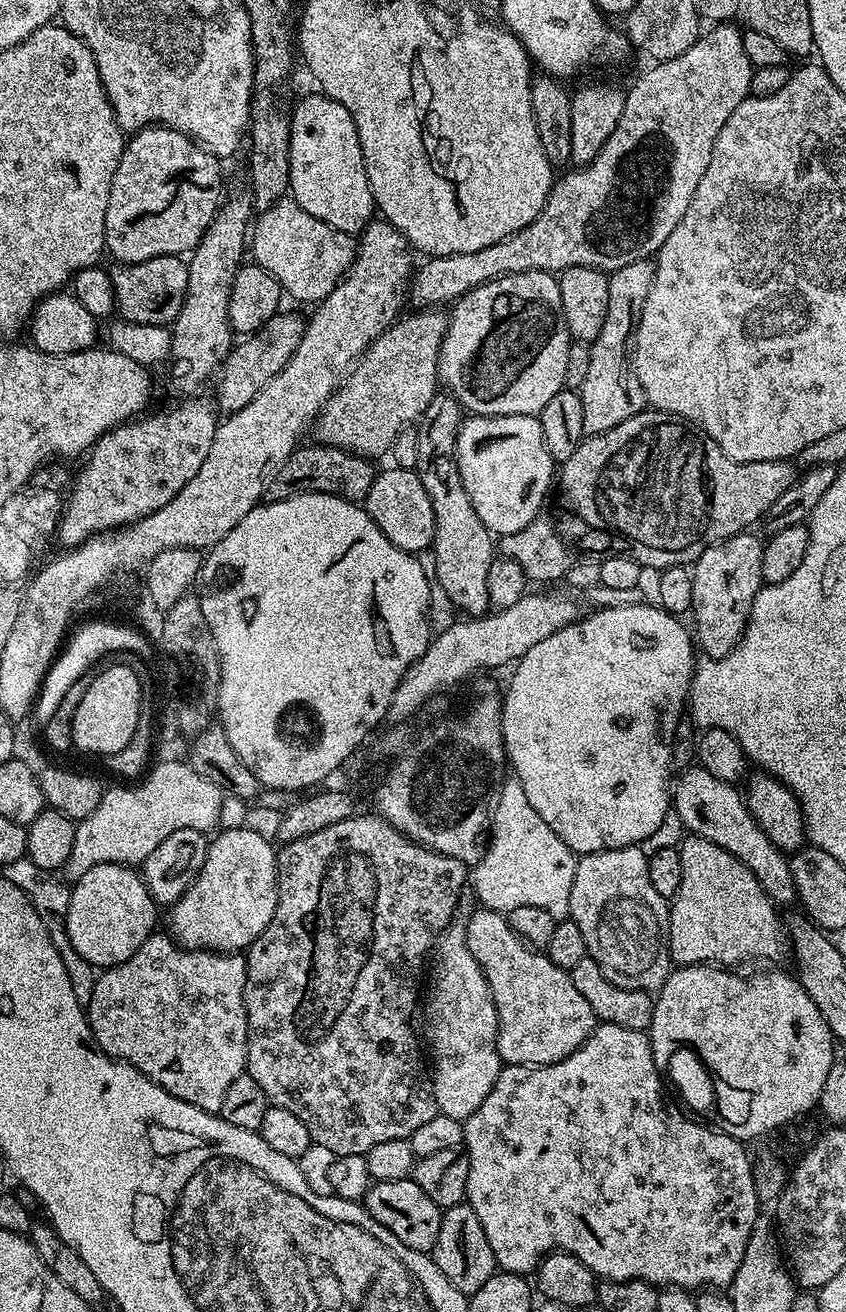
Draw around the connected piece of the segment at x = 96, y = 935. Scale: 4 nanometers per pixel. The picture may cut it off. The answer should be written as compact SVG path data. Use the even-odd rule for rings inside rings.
M124 864L85 867L68 894L68 912L64 915L68 947L100 970L126 962L126 958L130 958L153 931L154 908L148 897L150 890L137 873L135 876L128 868L131 867Z

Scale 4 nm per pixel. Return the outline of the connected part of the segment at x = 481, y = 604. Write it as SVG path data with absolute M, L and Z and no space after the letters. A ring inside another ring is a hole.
M437 394L432 397L414 428L417 454L414 471L426 494L430 494L434 510L434 534L430 549L436 571L434 583L446 590L446 598L450 598L453 608L473 618L484 616L490 608L487 575L494 561L494 536L482 518L478 518L470 502L470 494L466 494L466 486L462 486L462 478L458 474L456 429L461 419L460 412L462 405L452 395Z

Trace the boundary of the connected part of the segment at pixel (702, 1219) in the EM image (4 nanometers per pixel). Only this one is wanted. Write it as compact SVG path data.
M597 1023L588 1041L562 1062L539 1066L509 1064L501 1067L482 1106L478 1106L478 1110L474 1110L474 1114L470 1114L462 1124L462 1152L468 1155L468 1168L466 1164L464 1172L464 1194L467 1204L472 1207L474 1214L478 1214L478 1222L482 1222L482 1230L496 1259L497 1269L532 1274L549 1252L559 1250L577 1256L596 1277L604 1280L644 1280L653 1286L671 1286L673 1289L685 1290L724 1290L731 1285L738 1274L742 1254L746 1254L746 1242L750 1242L750 1234L758 1223L753 1161L748 1161L748 1152L744 1149L747 1147L728 1135L727 1131L715 1132L714 1129L707 1128L712 1127L707 1123L689 1118L683 1111L680 1113L668 1108L664 1101L664 1088L666 1089L666 1084L649 1037L644 1032L635 1032L613 1024Z

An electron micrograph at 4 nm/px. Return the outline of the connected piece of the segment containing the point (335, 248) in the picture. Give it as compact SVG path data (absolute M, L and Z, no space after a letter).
M281 198L269 208L263 209L255 217L250 228L250 240L252 236L251 259L265 268L280 285L285 293L288 292L296 300L312 300L319 302L328 296L330 290L344 277L352 261L356 259L356 244L353 237L347 232L338 230L302 210L298 202L291 198Z

